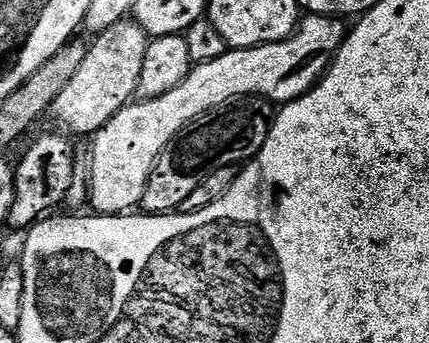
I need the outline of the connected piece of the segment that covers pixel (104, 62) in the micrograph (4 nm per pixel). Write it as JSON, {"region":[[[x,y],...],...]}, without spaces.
{"region":[[[121,22],[99,33],[93,39],[96,41],[91,41],[82,66],[78,66],[78,74],[70,78],[66,90],[62,90],[62,94],[58,94],[58,98],[52,103],[51,115],[53,117],[56,115],[65,124],[63,125],[65,129],[73,128],[74,131],[81,132],[84,136],[91,137],[99,132],[102,126],[106,126],[106,122],[110,122],[110,118],[114,118],[114,114],[118,114],[121,108],[127,106],[136,96],[138,78],[142,74],[142,62],[146,58],[149,39],[148,33],[142,31],[140,25],[135,22]]]}

